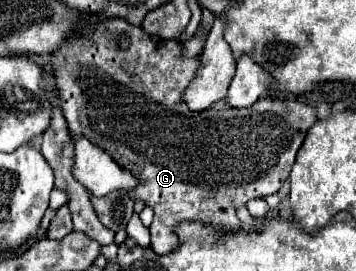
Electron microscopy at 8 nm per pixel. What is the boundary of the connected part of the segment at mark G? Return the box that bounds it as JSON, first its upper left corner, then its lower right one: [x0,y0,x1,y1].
[52,18,318,254]

